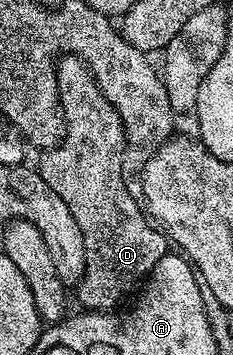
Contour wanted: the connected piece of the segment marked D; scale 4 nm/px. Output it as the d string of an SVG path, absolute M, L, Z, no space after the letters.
M74 54L58 57L55 65L59 100L65 113L65 139L54 150L44 151L40 155L41 163L36 163L35 169L43 176L47 188L56 192L63 199L63 204L71 208L71 216L75 216L75 224L79 224L79 232L83 232L85 274L75 287L78 300L85 305L82 307L86 311L109 312L124 294L132 292L136 282L137 285L144 283L149 277L155 264L159 264L159 260L167 252L167 238L147 217L142 203L138 199L137 203L132 192L125 187L125 174L121 171L127 166L125 121L121 119L117 109L105 99L88 69L77 70L79 60Z

